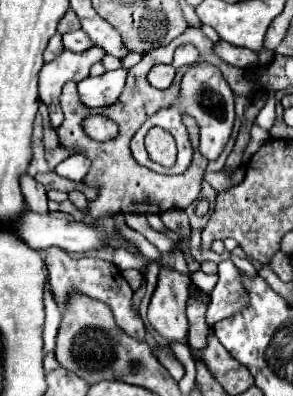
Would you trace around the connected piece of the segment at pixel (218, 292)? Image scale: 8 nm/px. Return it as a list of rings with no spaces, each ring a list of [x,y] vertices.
[[[224,259],[218,265],[218,285],[212,291],[212,303],[206,313],[208,325],[218,323],[224,317],[230,317],[238,311],[242,311],[248,305],[248,293],[242,291],[240,283],[240,271],[230,259]]]

